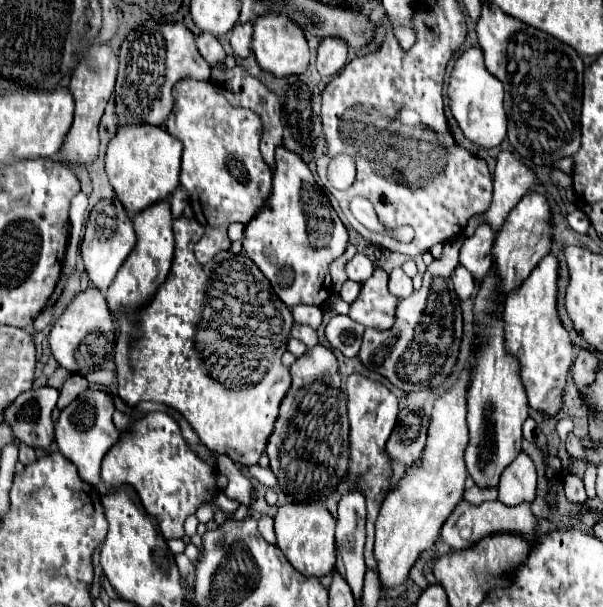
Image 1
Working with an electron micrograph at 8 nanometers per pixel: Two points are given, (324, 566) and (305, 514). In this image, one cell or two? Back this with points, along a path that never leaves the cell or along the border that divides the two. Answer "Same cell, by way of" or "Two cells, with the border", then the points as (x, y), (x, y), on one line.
Same cell, by way of (329, 534)

